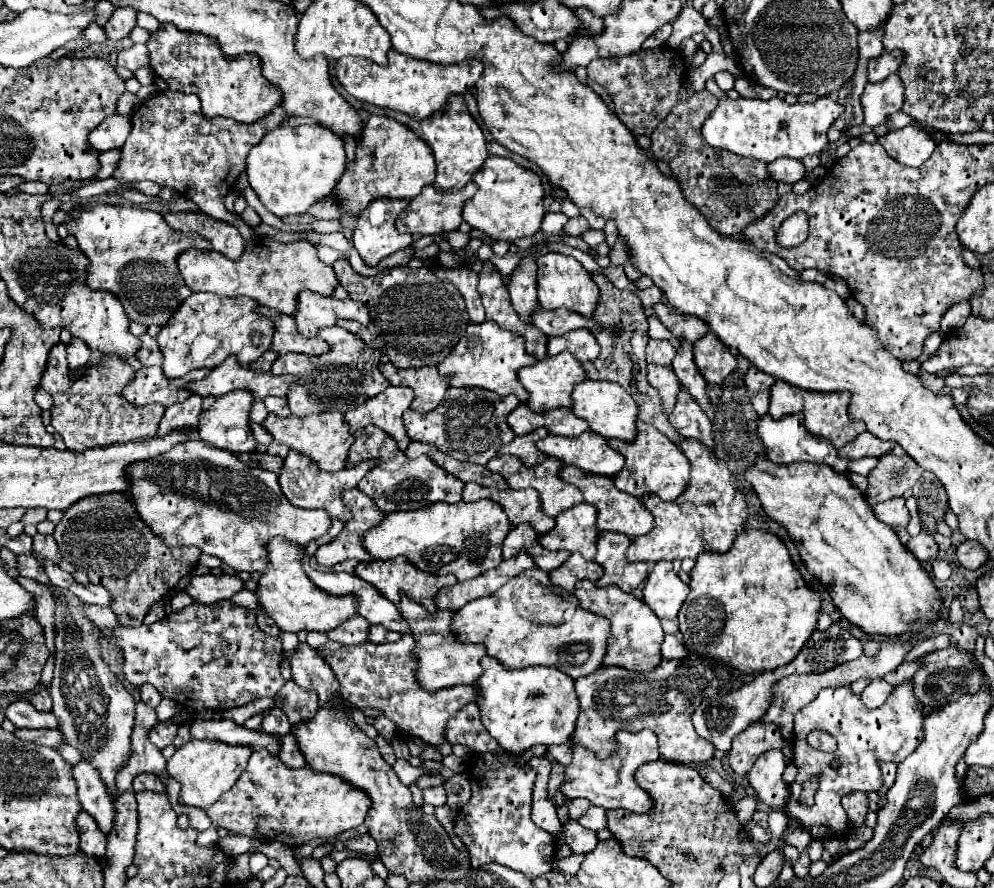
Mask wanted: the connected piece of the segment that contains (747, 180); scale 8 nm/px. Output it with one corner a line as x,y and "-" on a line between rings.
706,89
694,93
692,99
680,101
668,117
660,123
660,127
652,133
652,153
656,159
668,163
672,175
678,179
684,197
708,219
708,223
724,233
724,235
740,235
748,223
762,219
776,207
776,187
778,183
772,181
766,169
766,163
758,159
742,159
740,163
724,163
722,151
708,147
702,139
702,123
714,111
712,107
718,105
718,99
708,93

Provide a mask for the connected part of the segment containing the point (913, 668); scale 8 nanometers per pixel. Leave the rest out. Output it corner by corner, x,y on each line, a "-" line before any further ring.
912,661
912,663
902,663
900,667
896,667
896,671
888,673
884,679
886,679
886,681
890,681
892,685
902,683
902,681
908,681
908,679
912,679
912,675
918,671
918,667
920,667
920,663
918,663
918,661

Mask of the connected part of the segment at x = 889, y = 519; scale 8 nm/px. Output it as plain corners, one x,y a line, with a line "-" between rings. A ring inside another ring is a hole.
894,497
894,499
890,499
890,501
884,501
884,503
874,505
872,509
874,509
874,515
876,515
882,523
890,525
890,527
898,533
900,541
906,545
906,541
910,539
910,535
908,535
908,531
906,531
908,523
910,523
910,513
908,513
908,509
906,509
906,501
904,501
902,497

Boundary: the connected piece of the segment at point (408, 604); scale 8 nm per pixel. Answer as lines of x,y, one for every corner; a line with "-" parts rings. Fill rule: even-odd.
402,597
396,605
400,615
408,621
408,627
412,631
412,637
416,639
416,683
424,687
424,691
438,691
444,687
454,685
474,685
476,679
482,675
480,659
486,655
484,645
472,645
472,643
460,643
454,633
450,631
452,623
452,611
436,611
434,615
426,613
426,609
420,603
414,603
408,597

